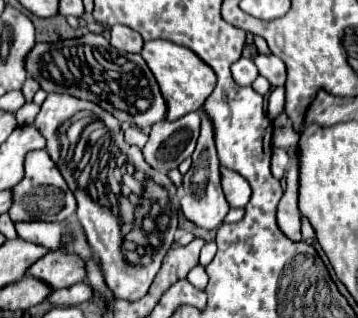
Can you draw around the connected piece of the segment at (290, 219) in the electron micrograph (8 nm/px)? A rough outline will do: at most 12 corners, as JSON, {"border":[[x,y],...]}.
{"border":[[290,148],[286,192],[278,204],[278,226],[300,242],[298,156]]}

